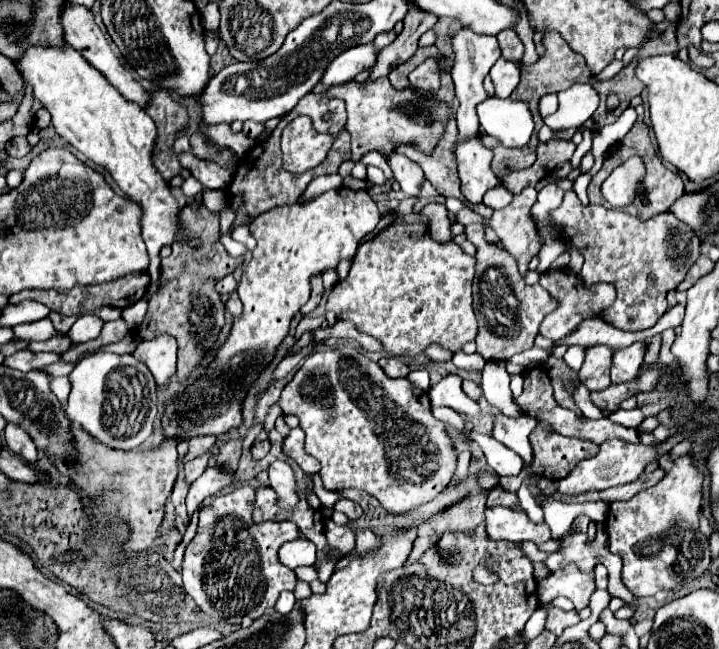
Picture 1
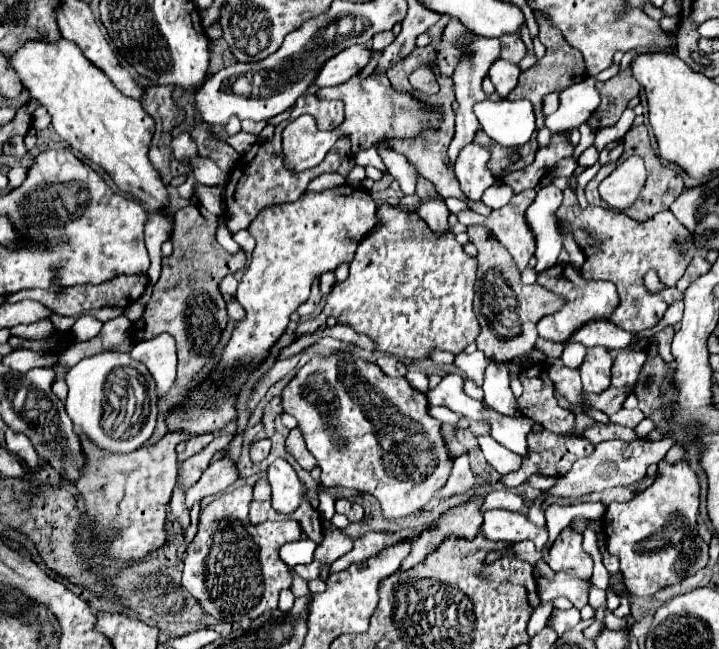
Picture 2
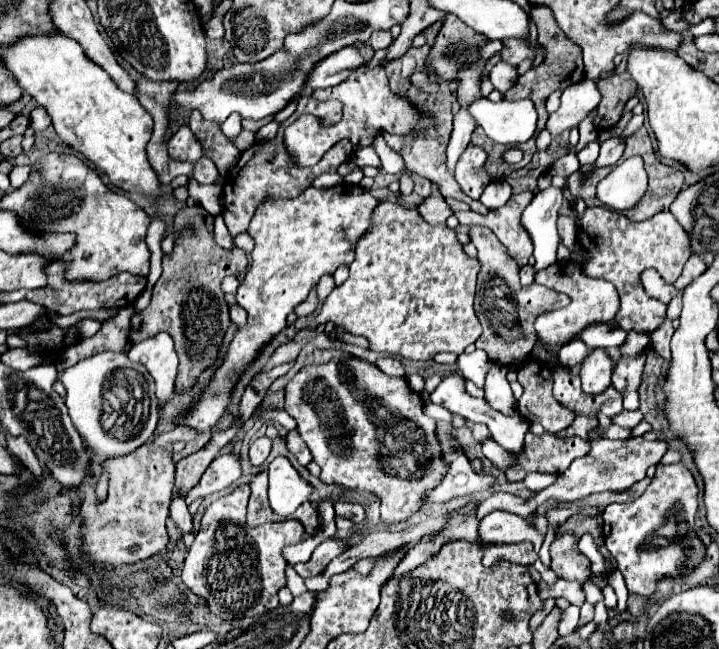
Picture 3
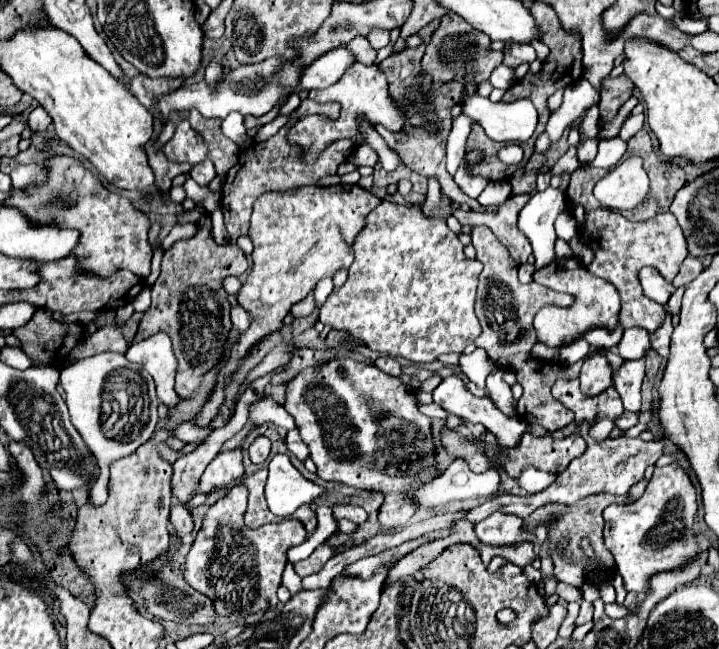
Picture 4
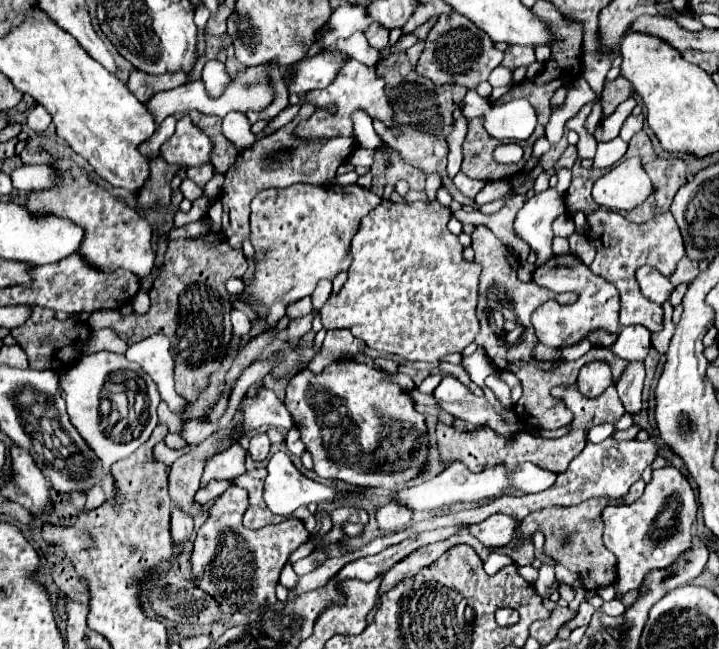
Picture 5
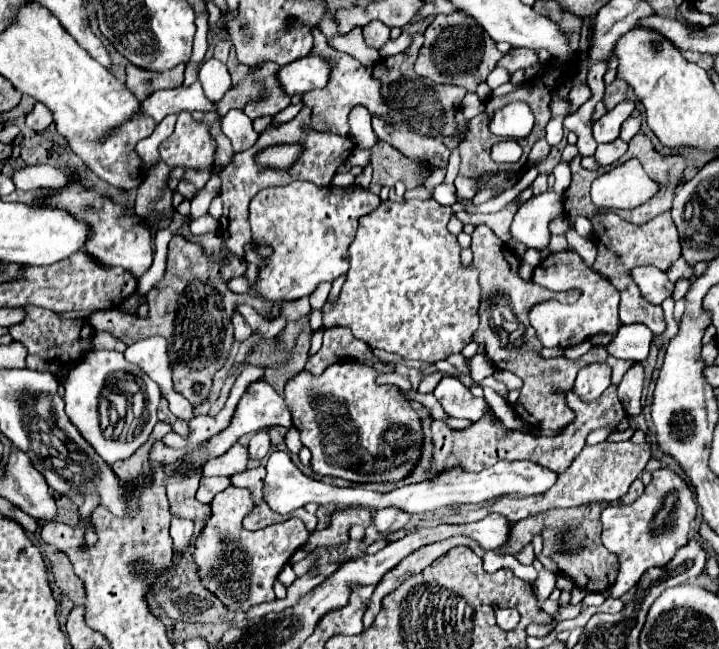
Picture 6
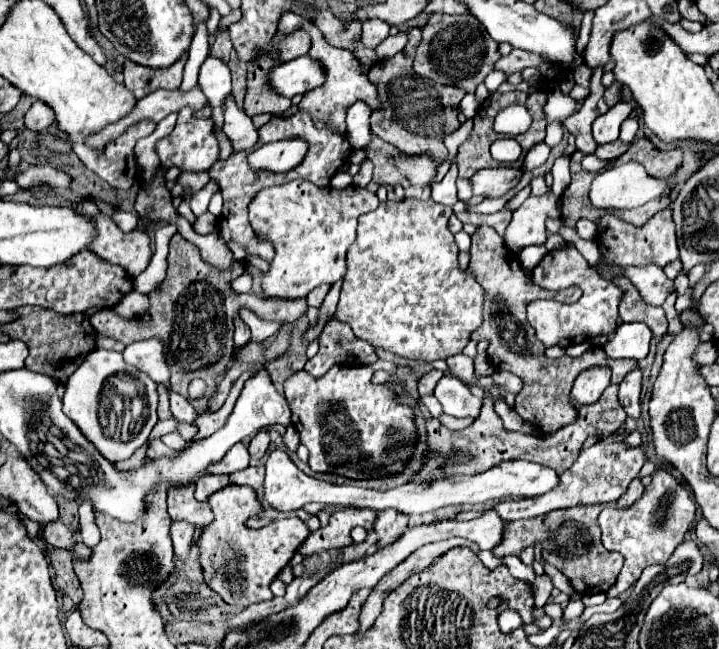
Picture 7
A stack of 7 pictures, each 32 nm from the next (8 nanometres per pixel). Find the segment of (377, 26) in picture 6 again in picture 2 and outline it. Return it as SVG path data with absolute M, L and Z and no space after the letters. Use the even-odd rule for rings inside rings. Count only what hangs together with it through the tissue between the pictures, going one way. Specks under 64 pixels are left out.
M378 32L374 38L372 38L372 50L384 50L388 44L394 42L394 34L392 32Z

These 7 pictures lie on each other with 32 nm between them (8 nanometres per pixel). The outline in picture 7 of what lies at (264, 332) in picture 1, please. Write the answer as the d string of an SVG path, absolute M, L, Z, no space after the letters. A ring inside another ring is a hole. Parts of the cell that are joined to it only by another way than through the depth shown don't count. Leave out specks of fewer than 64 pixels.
M292 180L280 186L264 188L250 202L250 224L276 248L270 270L262 278L266 296L304 298L312 288L344 278L346 252L356 240L358 216L378 206L376 194L360 186L344 190L318 188L306 180Z

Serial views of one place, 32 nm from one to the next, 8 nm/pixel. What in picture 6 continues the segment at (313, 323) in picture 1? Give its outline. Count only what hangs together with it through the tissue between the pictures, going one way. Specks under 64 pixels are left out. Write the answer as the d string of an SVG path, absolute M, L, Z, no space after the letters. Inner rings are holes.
M406 200L406 202L382 202L374 212L366 214L360 218L360 226L358 226L358 232L356 232L356 238L354 242L350 244L350 270L346 274L346 282L342 286L342 292L340 292L340 298L338 302L334 304L334 308L330 306L324 306L324 326L334 326L334 324L340 324L340 326L350 326L352 334L360 340L364 340L366 344L370 344L370 348L380 348L380 350L386 350L386 352L394 352L406 360L422 360L422 362L436 362L436 360L444 360L448 358L450 354L456 354L456 352L462 352L462 348L472 340L472 334L478 330L478 324L480 324L480 284L478 284L478 276L476 276L476 268L472 266L462 266L460 264L460 246L456 242L456 236L448 232L446 224L452 216L452 208L450 206L442 206L438 204L436 200Z

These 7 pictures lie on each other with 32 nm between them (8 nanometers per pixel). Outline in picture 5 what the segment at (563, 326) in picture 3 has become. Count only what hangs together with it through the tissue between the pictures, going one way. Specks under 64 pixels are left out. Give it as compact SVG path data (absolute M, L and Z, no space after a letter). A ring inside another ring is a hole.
M576 254L552 256L552 260L548 260L546 264L536 268L534 282L548 290L554 290L554 292L576 292L578 294L578 300L570 306L546 302L534 310L532 326L536 330L538 340L544 346L566 348L566 346L578 344L580 340L584 340L588 334L592 334L596 330L606 330L612 334L618 332L618 328L620 328L620 322L618 322L620 296L618 296L616 288L608 280L602 280L602 276L594 274Z

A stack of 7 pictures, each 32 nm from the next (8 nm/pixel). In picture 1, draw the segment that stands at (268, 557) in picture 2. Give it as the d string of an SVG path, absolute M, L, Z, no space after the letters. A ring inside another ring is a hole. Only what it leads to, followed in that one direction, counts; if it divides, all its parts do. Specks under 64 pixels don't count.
M246 484L200 508L198 532L186 546L182 562L184 590L202 612L226 624L240 624L242 616L260 618L276 606L282 590L294 590L296 584L294 570L278 560L278 550L284 542L300 538L298 526L292 520L254 524L252 500L254 488Z

